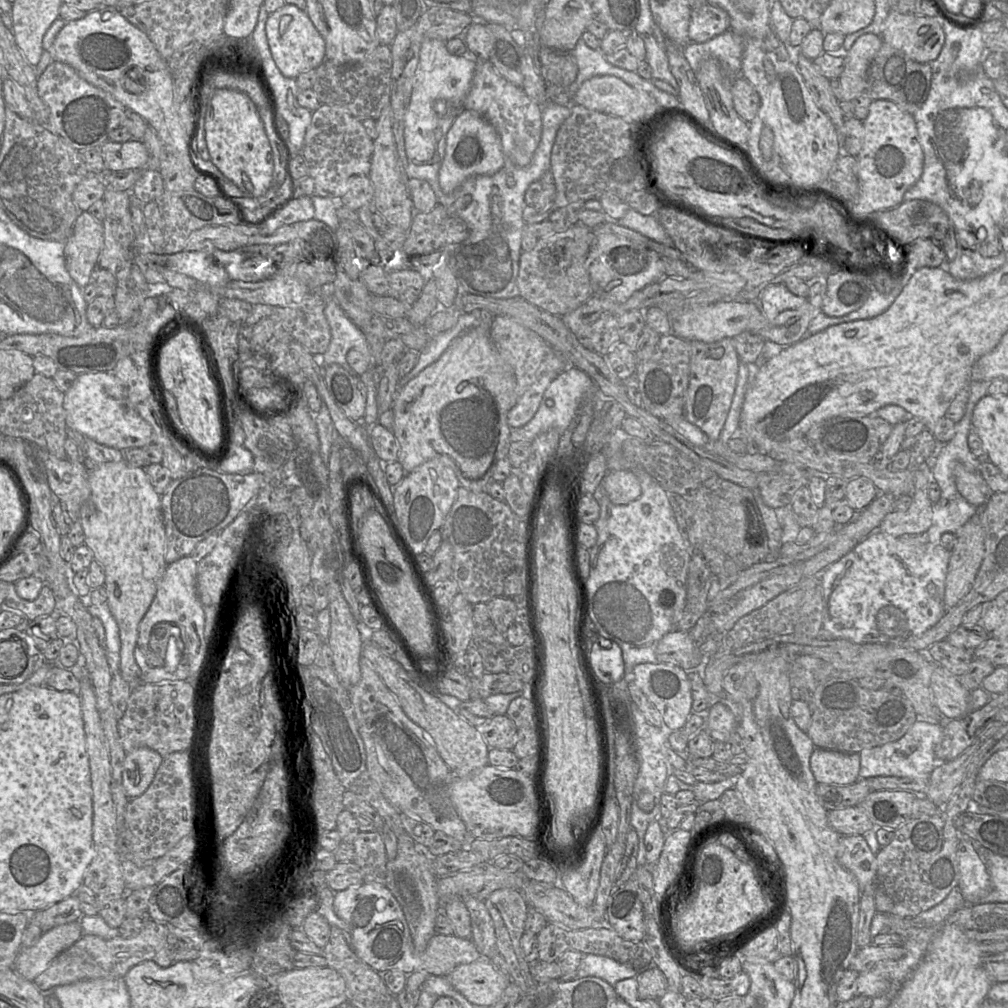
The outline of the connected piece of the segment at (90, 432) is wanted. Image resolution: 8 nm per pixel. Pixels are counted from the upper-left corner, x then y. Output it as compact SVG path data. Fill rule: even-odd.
M112 372L84 373L78 375L64 394L67 427L105 446L119 451L144 448L152 443L152 429L133 409L125 389Z

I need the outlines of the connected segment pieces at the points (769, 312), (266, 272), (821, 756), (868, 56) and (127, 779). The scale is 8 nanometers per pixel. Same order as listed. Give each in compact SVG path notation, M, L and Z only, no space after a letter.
M771 284L766 286L761 292L758 297L757 301L751 301L751 302L756 302L759 309L763 311L764 315L768 319L774 319L780 312L784 310L789 310L789 309L798 309L801 306L803 306L806 303L806 298L805 297L800 297L795 294L793 294L784 284Z
M251 256L241 263L228 264L226 271L229 280L259 281L274 276L278 272L278 264L272 257Z
M816 748L810 768L818 784L850 785L860 779L860 755Z
M863 34L844 56L844 69L840 82L840 101L853 101L864 94L867 69L883 45L883 40L876 34Z
M148 747L127 753L123 763L122 781L130 799L141 796L149 788L163 759L161 754Z

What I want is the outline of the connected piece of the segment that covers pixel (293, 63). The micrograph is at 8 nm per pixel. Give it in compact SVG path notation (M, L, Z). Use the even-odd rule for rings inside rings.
M286 4L269 14L265 33L273 60L281 73L288 78L296 79L301 73L316 70L326 59L323 37L308 14L294 5Z

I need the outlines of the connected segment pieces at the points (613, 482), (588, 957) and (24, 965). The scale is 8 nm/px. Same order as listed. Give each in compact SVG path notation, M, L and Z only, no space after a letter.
M609 470L602 481L610 501L617 505L628 504L641 495L638 477L630 470Z
M585 954L575 971L575 979L594 976L614 986L621 980L636 978L640 973L640 970L621 964L612 958L596 954Z
M79 921L52 927L43 932L35 944L20 949L12 968L18 975L33 981L81 936L82 928Z

